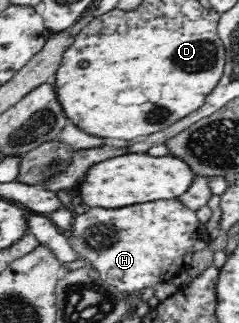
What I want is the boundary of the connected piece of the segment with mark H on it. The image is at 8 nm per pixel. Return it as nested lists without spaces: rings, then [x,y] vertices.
[[[177,199],[153,200],[117,210],[90,208],[83,214],[75,214],[65,238],[77,255],[75,260],[85,262],[83,267],[93,269],[107,284],[126,294],[149,288],[159,282],[169,282],[175,274],[187,271],[193,254],[203,250],[210,241],[206,236],[204,223],[199,220],[196,211],[187,208]]]

